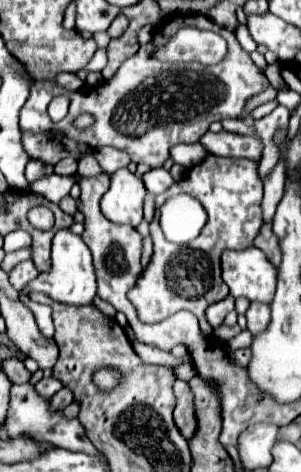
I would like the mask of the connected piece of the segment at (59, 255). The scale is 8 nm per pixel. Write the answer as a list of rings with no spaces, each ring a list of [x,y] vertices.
[[[69,228],[59,230],[53,238],[51,258],[53,258],[53,262],[51,262],[53,270],[49,270],[49,274],[39,274],[33,282],[29,282],[29,286],[23,290],[23,294],[27,294],[29,290],[37,290],[37,292],[49,294],[53,300],[63,302],[63,304],[73,304],[73,306],[91,304],[97,294],[97,282],[95,282],[91,250],[83,242],[83,238],[73,234]]]

